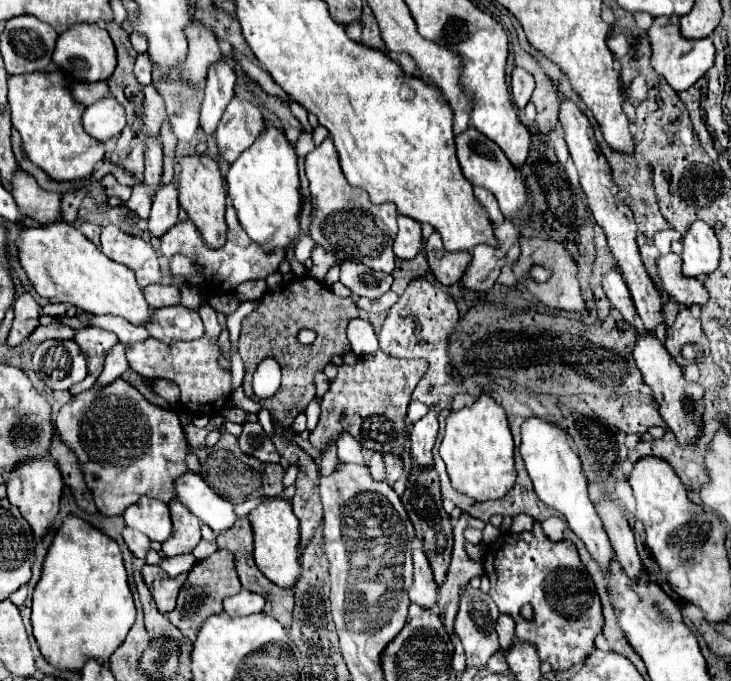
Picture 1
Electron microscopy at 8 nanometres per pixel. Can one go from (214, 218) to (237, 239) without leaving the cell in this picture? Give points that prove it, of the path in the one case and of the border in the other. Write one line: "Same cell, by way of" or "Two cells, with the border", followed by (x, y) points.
Two cells, with the border (189, 218), (197, 225), (204, 241), (211, 248), (220, 248), (225, 243), (225, 238), (227, 238), (225, 210), (228, 197)

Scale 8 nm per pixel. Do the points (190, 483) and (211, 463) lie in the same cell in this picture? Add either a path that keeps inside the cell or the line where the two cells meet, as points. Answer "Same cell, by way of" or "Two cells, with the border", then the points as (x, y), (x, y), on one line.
Two cells, with the border (200, 474), (204, 481), (207, 481), (207, 484), (220, 497), (235, 504)

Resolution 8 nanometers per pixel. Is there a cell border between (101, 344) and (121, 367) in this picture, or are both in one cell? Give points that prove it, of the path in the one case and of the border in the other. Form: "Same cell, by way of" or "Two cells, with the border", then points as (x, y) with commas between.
Two cells, with the border (96, 385), (110, 349), (119, 342)

